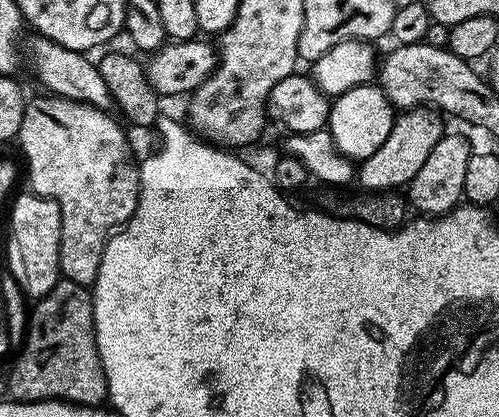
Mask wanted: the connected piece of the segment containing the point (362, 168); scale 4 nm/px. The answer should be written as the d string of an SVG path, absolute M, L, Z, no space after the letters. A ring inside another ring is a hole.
M428 106L401 111L393 119L386 142L382 142L382 146L378 146L378 150L374 150L370 158L359 161L358 180L360 176L361 184L359 187L364 190L400 190L411 184L414 174L418 174L426 158L430 158L430 150L434 150L434 146L440 141L442 135L440 119L441 113Z

